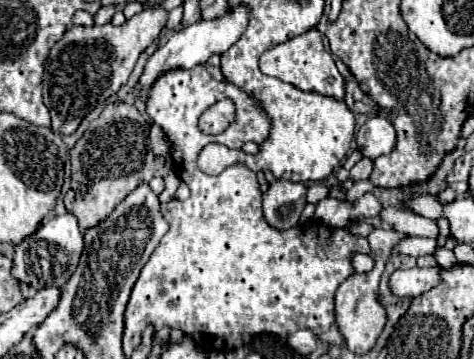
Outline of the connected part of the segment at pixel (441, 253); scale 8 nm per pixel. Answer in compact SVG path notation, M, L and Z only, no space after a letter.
M440 248L440 250L434 254L434 257L437 264L440 264L442 268L450 268L450 266L454 266L454 264L458 262L456 256L454 256L454 252L448 250L448 248Z

